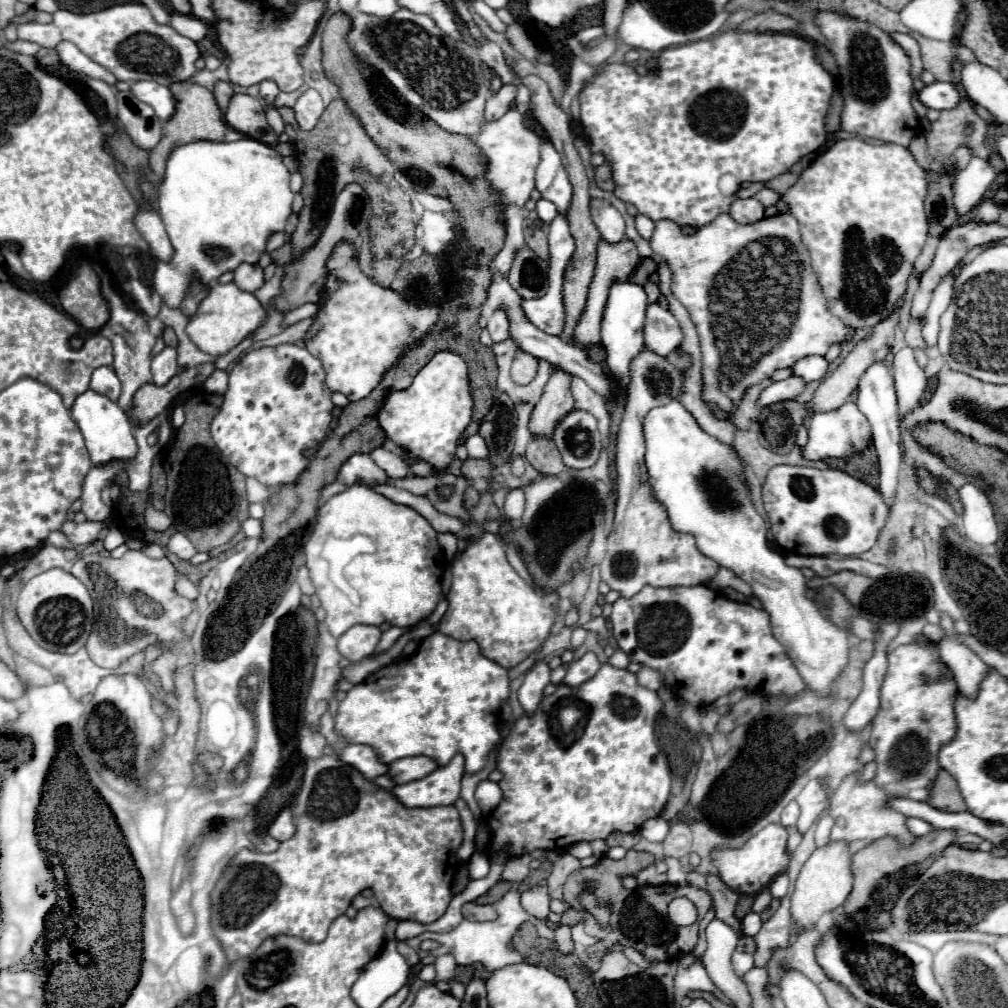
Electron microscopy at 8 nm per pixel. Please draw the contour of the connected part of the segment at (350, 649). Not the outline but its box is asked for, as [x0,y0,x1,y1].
[338,625,382,663]

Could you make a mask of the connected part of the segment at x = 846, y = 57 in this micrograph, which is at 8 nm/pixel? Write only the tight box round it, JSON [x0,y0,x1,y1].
[816,11,920,147]

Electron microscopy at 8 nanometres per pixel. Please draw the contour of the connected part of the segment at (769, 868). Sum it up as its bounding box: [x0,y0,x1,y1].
[714,825,790,895]

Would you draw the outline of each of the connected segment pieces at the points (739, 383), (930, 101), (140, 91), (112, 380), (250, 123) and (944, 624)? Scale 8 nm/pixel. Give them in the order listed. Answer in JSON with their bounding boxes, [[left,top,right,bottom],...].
[[650,213,848,421],[918,81,962,109],[130,81,176,121],[90,367,120,399],[224,93,278,145],[936,613,990,697]]

